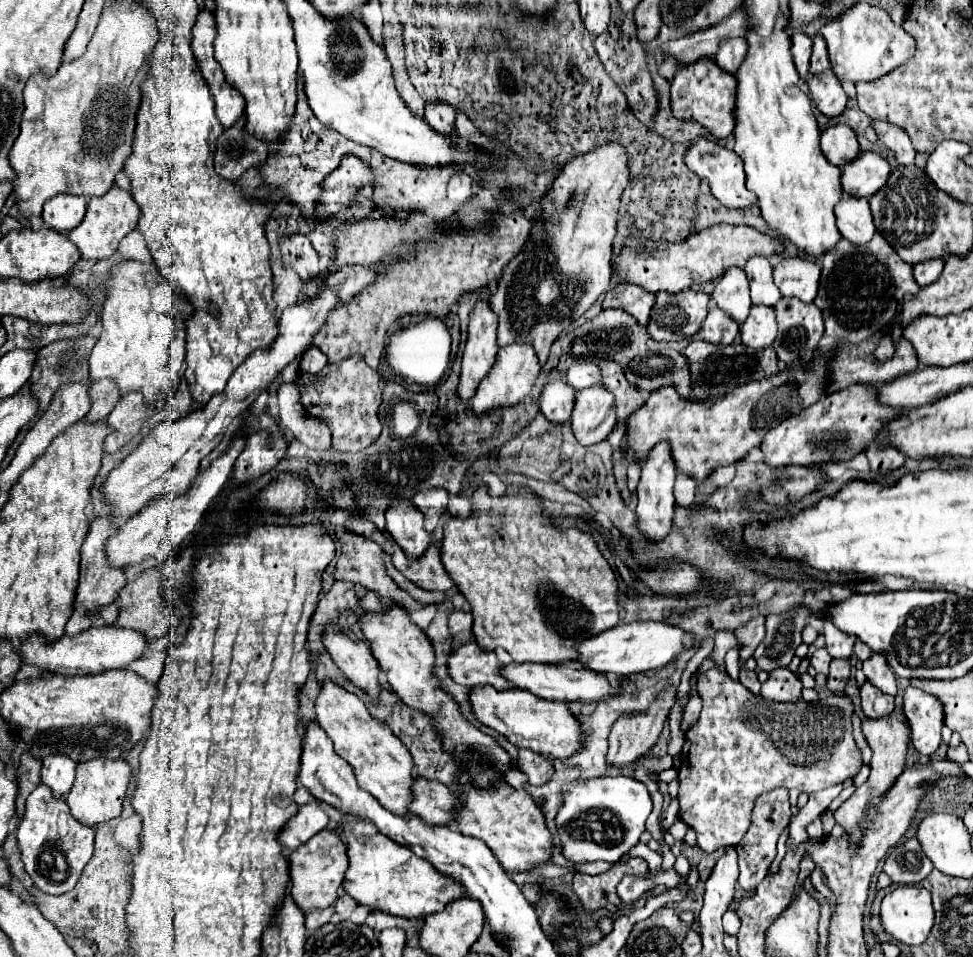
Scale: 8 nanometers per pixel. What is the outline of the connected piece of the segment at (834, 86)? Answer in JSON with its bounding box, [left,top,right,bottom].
[809,70,847,118]

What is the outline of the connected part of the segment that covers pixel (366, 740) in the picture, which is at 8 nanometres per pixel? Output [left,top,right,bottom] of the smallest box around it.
[315,680,415,818]

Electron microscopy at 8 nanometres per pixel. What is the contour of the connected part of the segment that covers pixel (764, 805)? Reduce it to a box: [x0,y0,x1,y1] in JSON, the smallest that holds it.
[735,788,791,894]

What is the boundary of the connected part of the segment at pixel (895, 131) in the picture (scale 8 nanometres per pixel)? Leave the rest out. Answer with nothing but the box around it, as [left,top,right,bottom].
[873,120,915,164]

